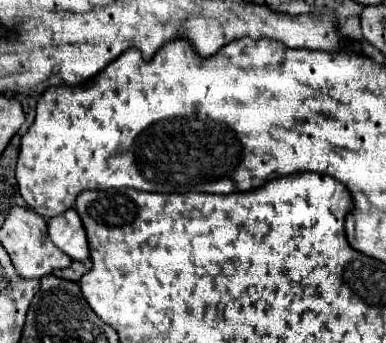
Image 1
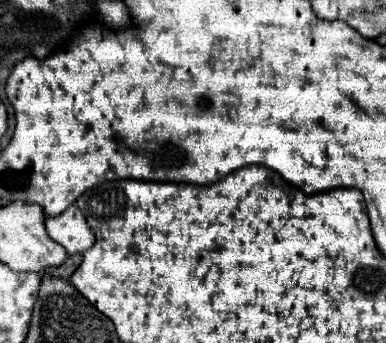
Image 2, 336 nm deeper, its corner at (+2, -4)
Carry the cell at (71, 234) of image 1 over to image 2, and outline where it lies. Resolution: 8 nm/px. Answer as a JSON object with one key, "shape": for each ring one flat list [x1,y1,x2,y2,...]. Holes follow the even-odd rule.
{"shape":[[75,204,67,208,67,212,47,218,45,226,47,226,47,234,55,242,59,242,71,256,83,254,95,242,95,234,91,232,89,224,85,222,85,216,79,212]]}

